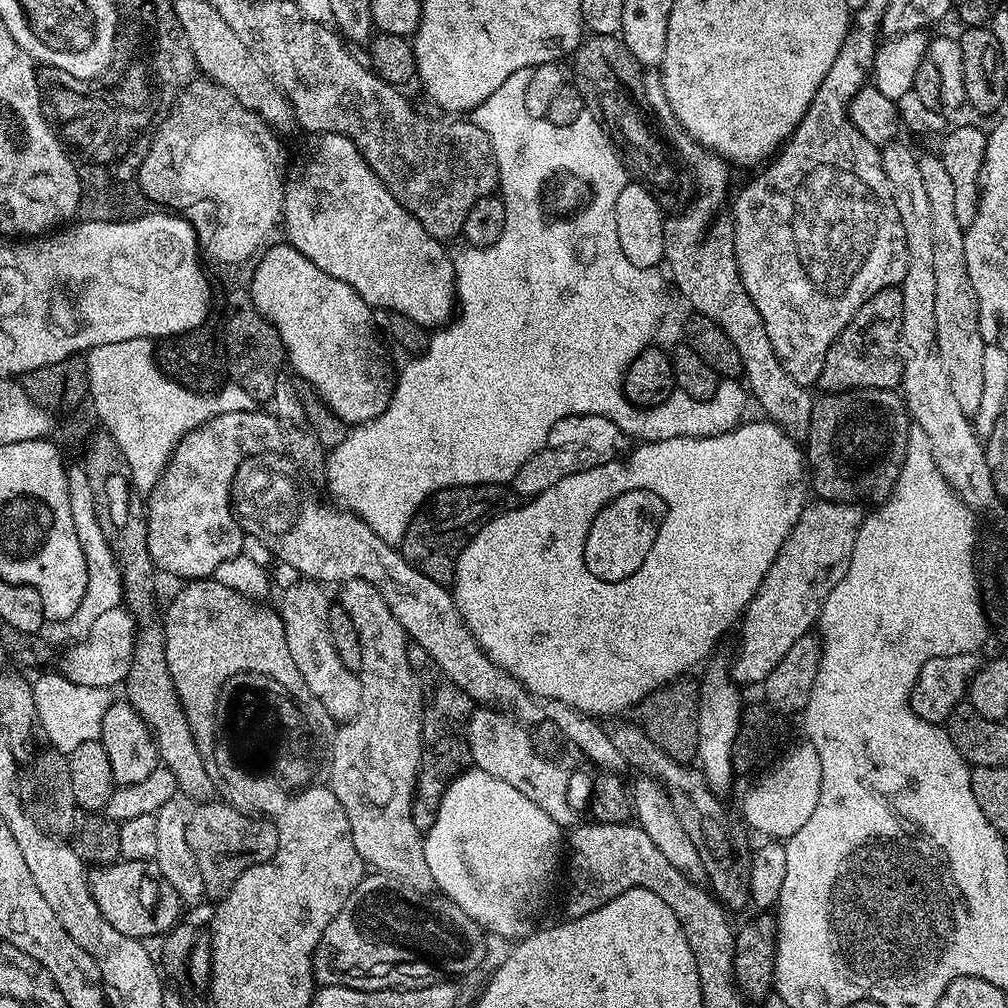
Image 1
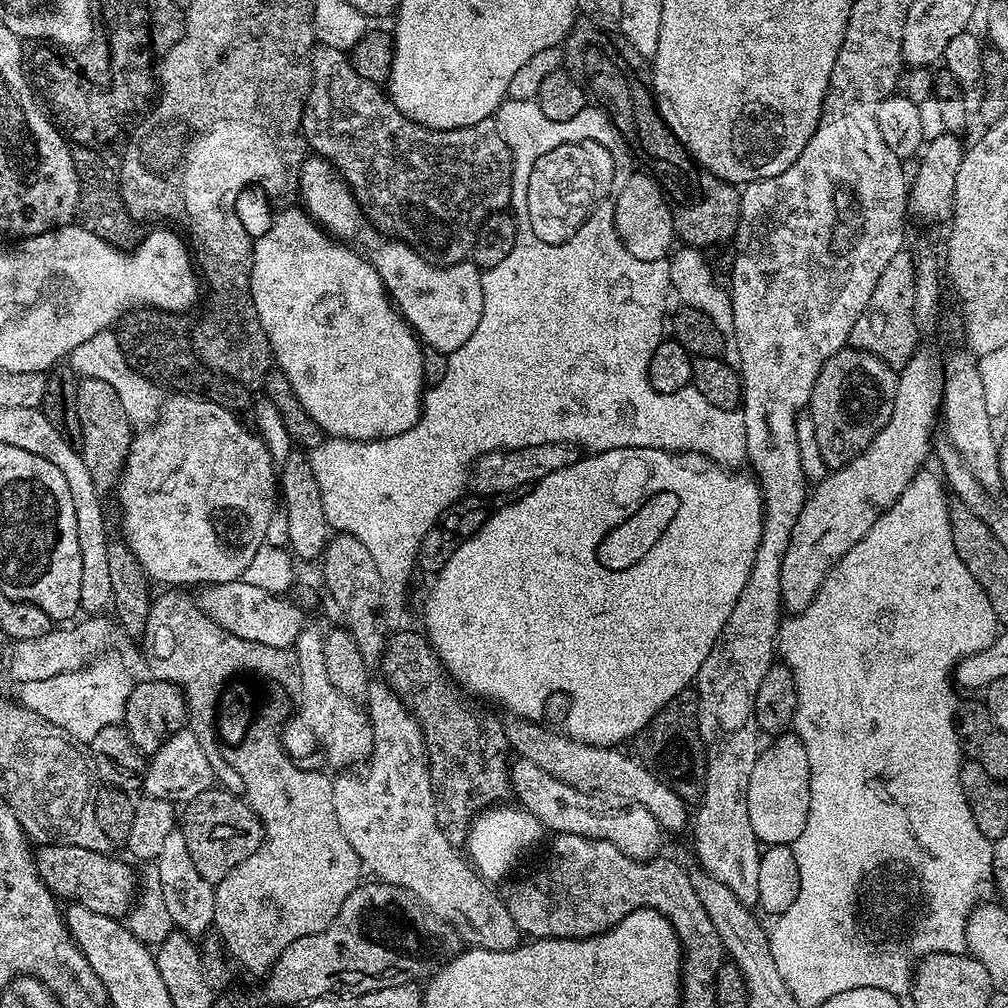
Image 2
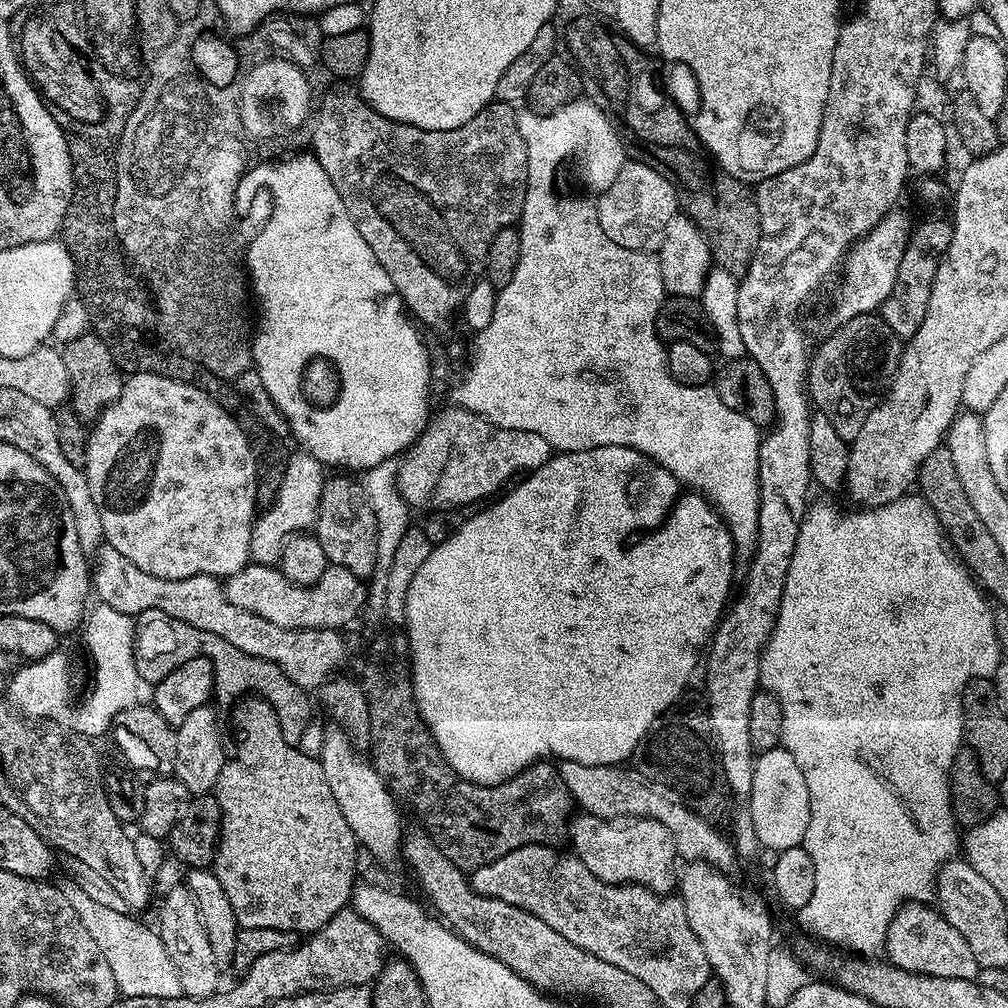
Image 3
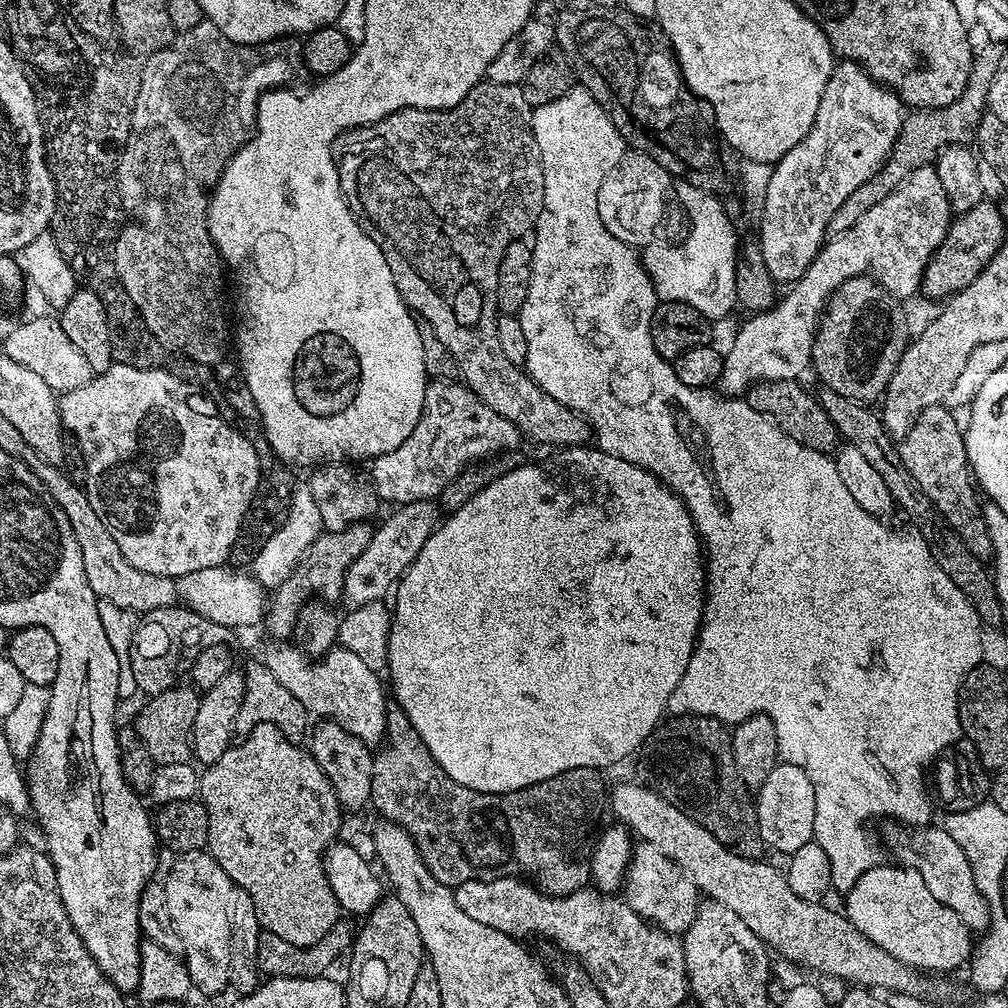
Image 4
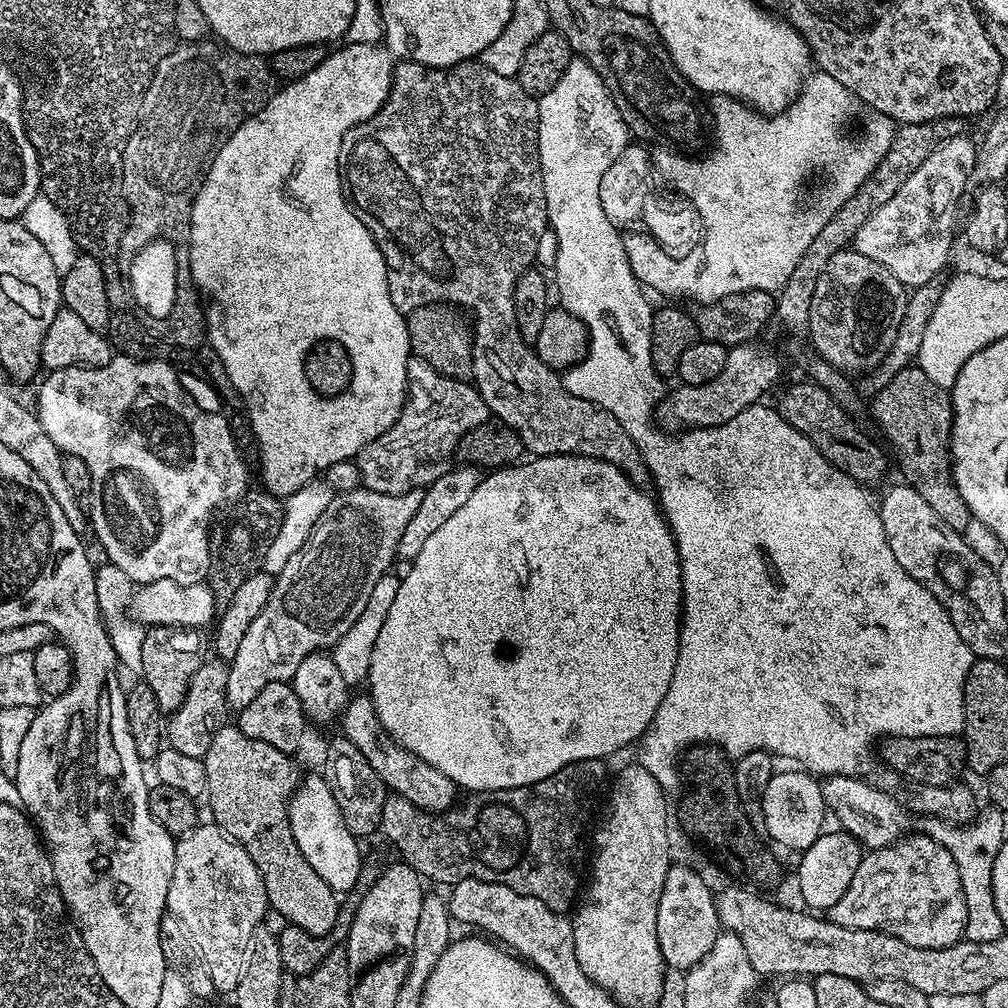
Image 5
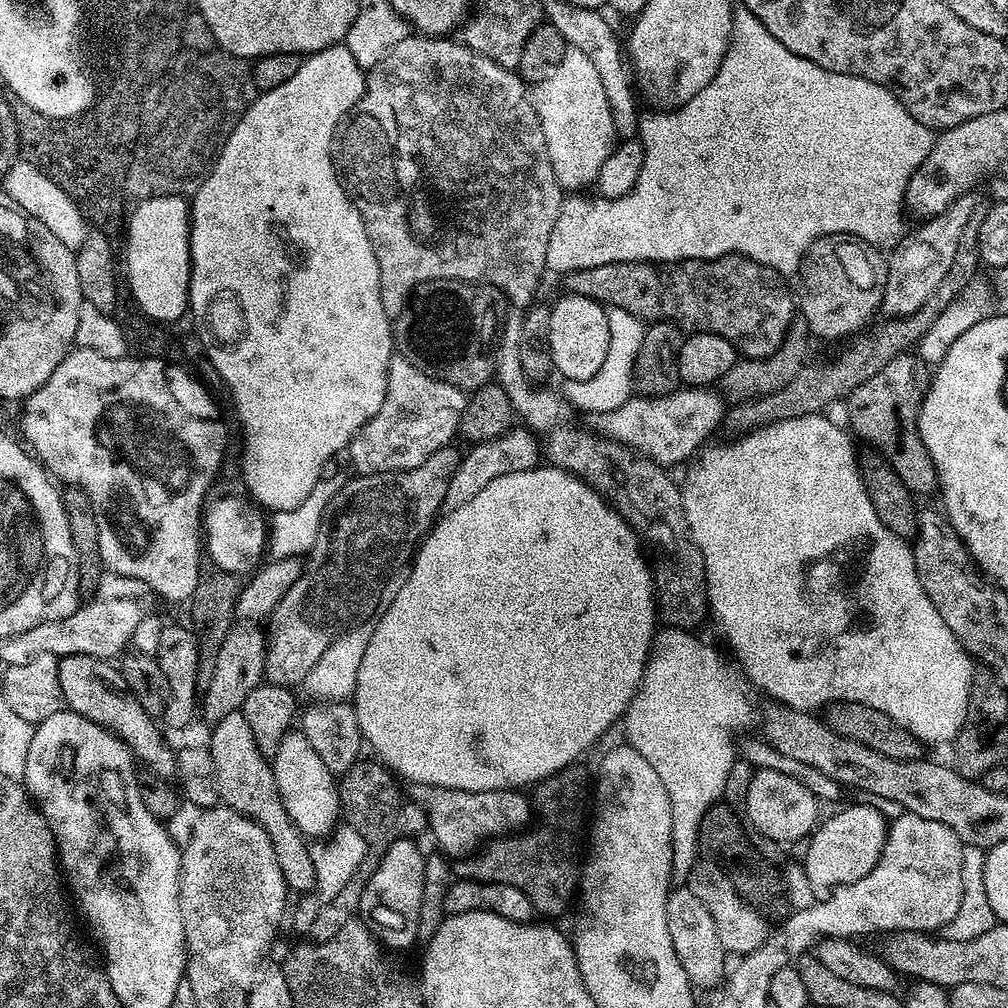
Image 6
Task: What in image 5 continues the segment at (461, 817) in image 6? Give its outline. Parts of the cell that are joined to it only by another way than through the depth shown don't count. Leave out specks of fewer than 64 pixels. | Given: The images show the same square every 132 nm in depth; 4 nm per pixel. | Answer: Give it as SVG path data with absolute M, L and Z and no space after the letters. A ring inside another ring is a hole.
M367 694L361 696L353 695L344 707L344 715L338 721L339 727L344 727L343 739L354 742L358 750L362 750L362 755L366 757L366 762L374 766L374 774L382 778L385 788L389 793L406 798L414 806L418 806L423 812L435 812L437 814L446 811L457 803L458 789L442 770L434 770L422 758L418 758L410 750L400 747L400 743L384 729L378 714L372 705L372 698Z

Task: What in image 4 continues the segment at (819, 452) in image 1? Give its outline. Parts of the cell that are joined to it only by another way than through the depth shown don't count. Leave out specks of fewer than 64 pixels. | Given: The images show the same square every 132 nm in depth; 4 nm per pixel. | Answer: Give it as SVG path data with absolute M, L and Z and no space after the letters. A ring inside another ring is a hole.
M855 276L842 286L838 286L828 300L824 315L820 318L820 325L816 327L816 337L812 347L811 367L816 368L823 387L836 391L842 399L855 402L879 401L894 374L898 362L908 347L910 337L906 328L902 303L892 296L880 283L870 276Z

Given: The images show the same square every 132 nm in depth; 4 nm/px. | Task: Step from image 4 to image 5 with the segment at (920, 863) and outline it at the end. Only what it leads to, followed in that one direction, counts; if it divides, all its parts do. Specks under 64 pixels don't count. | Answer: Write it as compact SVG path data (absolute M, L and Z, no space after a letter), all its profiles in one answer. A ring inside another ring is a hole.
M855 775L851 776L826 776L823 777L822 783L819 785L820 793L824 799L825 809L837 820L839 827L843 831L849 832L852 837L858 841L865 849L885 848L891 844L895 844L909 831L908 819L909 813L902 807L901 801L895 796L891 796L888 792L878 790L867 779L856 780Z

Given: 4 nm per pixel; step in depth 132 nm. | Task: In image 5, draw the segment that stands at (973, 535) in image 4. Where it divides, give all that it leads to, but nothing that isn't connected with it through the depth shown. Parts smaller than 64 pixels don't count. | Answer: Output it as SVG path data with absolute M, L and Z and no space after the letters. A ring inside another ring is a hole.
M909 366L894 374L894 378L871 397L870 404L881 434L888 439L890 452L892 447L895 467L897 464L904 475L901 477L914 490L918 490L918 494L922 494L930 510L934 510L934 514L942 518L946 526L958 533L967 533L968 524L973 523L973 518L966 502L962 502L962 494L958 494L958 486L952 477L952 401L949 393L935 385L920 367Z

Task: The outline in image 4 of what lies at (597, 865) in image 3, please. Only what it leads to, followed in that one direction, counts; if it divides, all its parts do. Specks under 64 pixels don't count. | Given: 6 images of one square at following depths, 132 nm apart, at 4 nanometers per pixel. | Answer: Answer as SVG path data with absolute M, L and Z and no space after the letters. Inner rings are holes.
M643 842L635 845L632 853L632 862L628 866L628 875L622 884L622 894L627 904L640 917L648 921L648 923L661 928L664 932L671 932L673 934L683 934L688 931L702 903L701 893L696 891L696 887L691 878L673 860L666 858L666 854L662 854L662 850L658 850L654 846Z

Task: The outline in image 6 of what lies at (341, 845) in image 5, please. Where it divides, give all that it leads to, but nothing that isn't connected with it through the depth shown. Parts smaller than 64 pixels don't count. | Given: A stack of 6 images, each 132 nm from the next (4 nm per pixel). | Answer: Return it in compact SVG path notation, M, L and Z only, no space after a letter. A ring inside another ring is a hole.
M289 730L282 738L275 756L271 757L270 763L286 814L295 822L298 831L305 838L331 836L342 816L338 780L330 770L326 770L322 758L318 758L318 750L310 746L303 731Z

